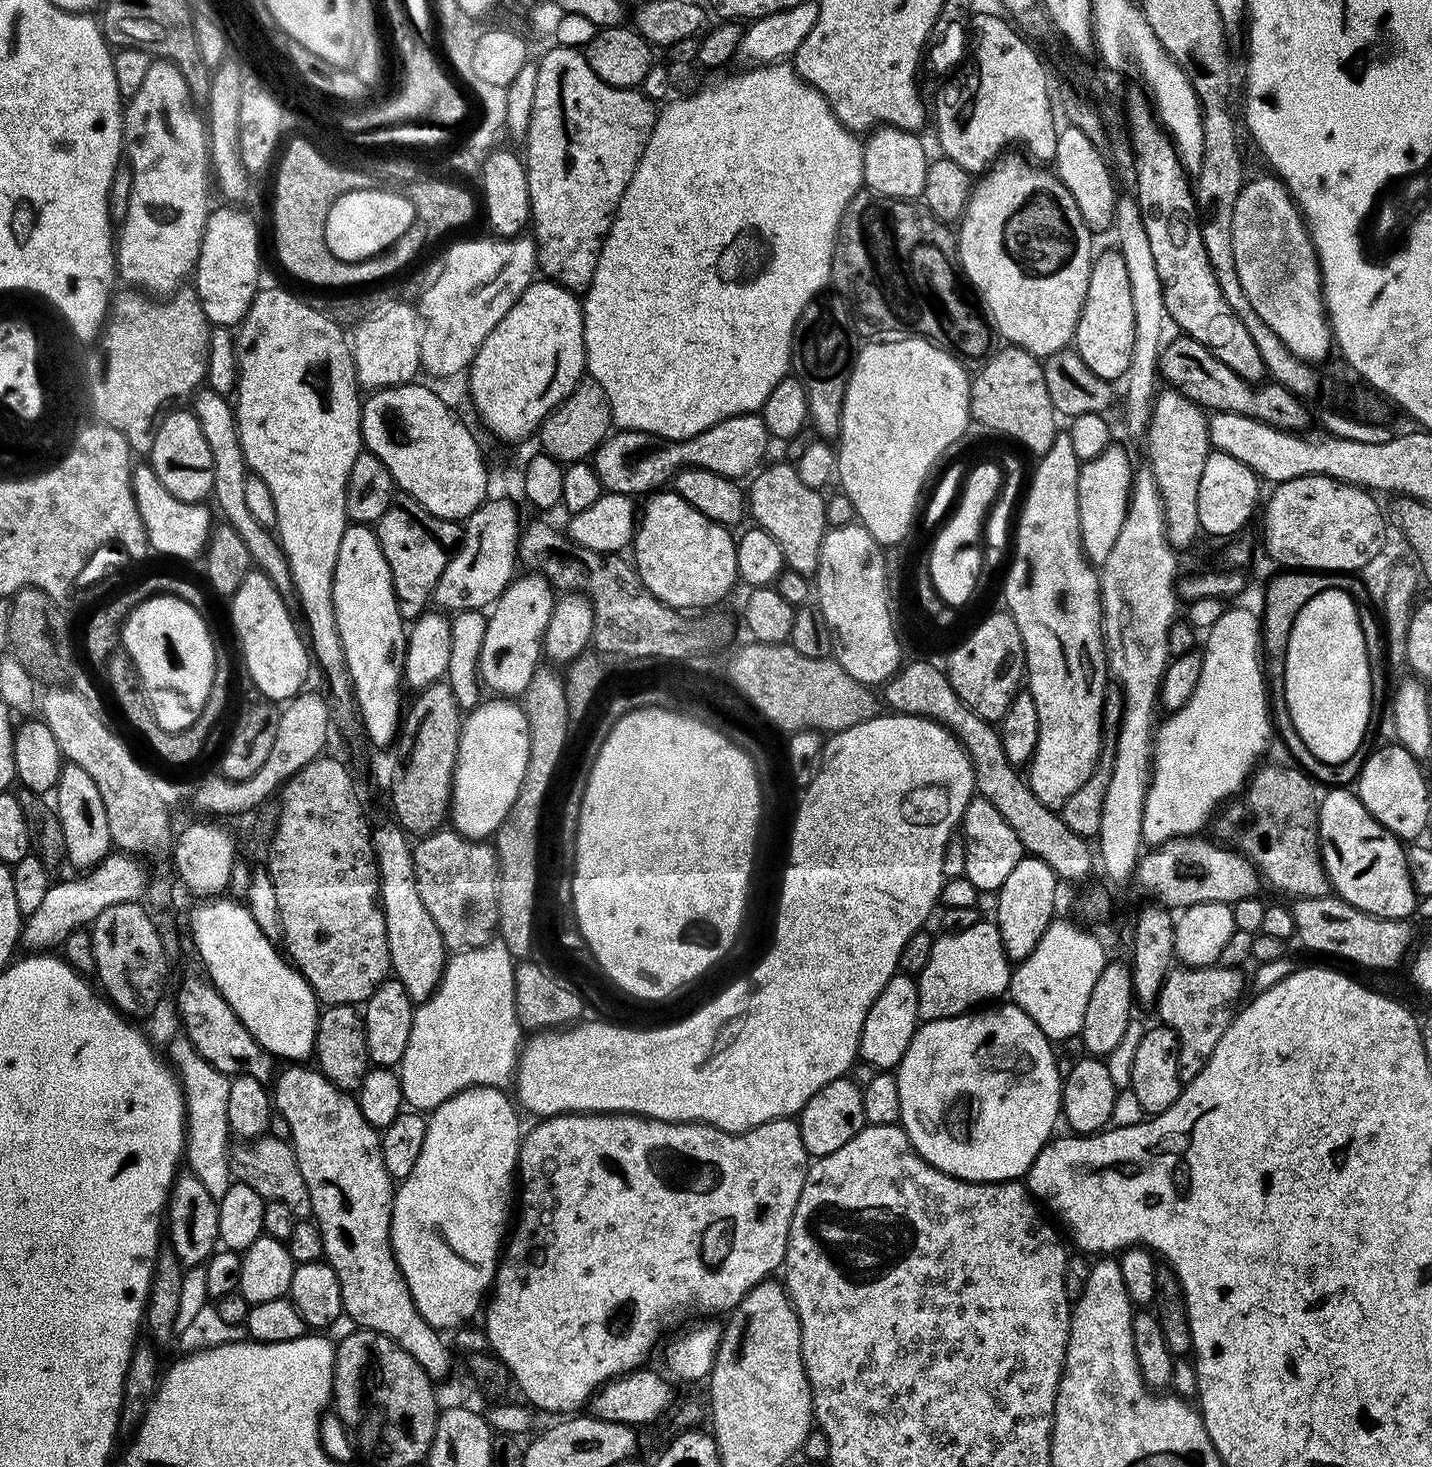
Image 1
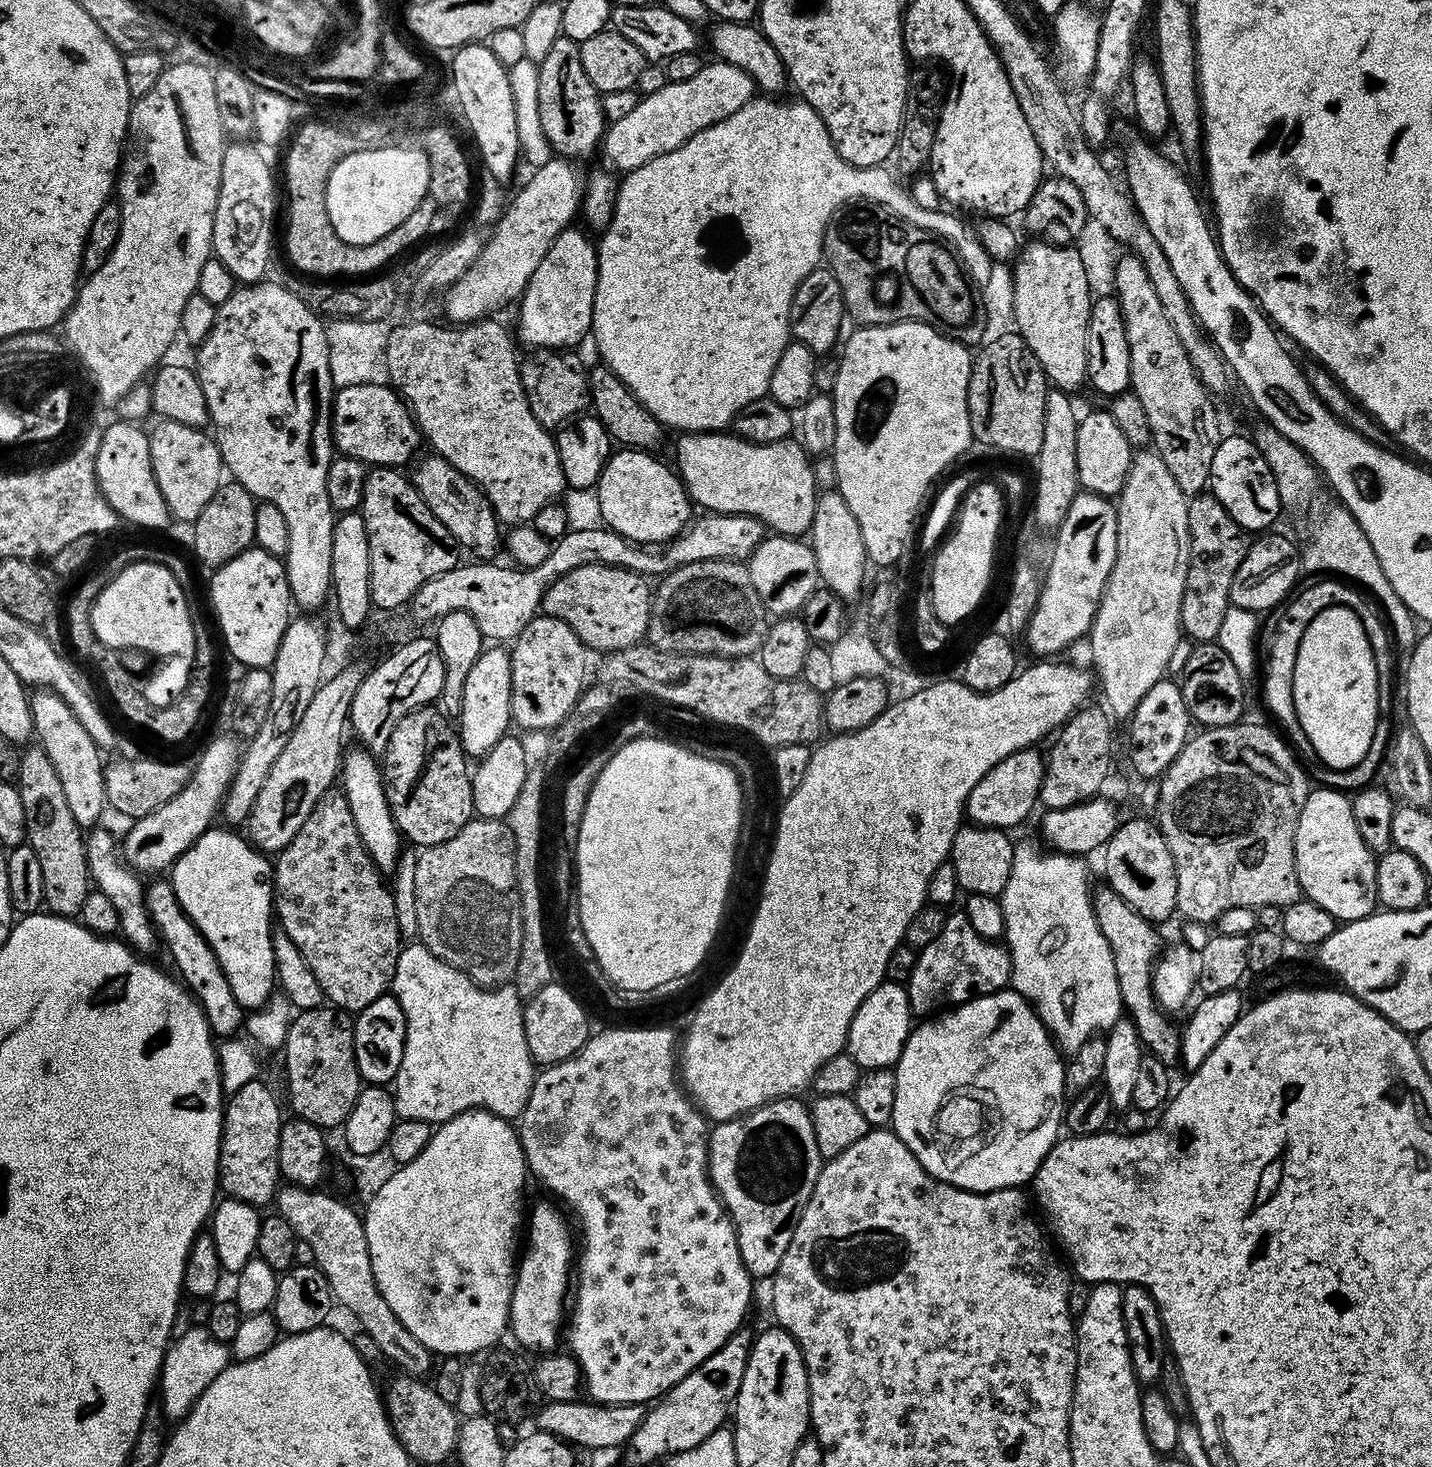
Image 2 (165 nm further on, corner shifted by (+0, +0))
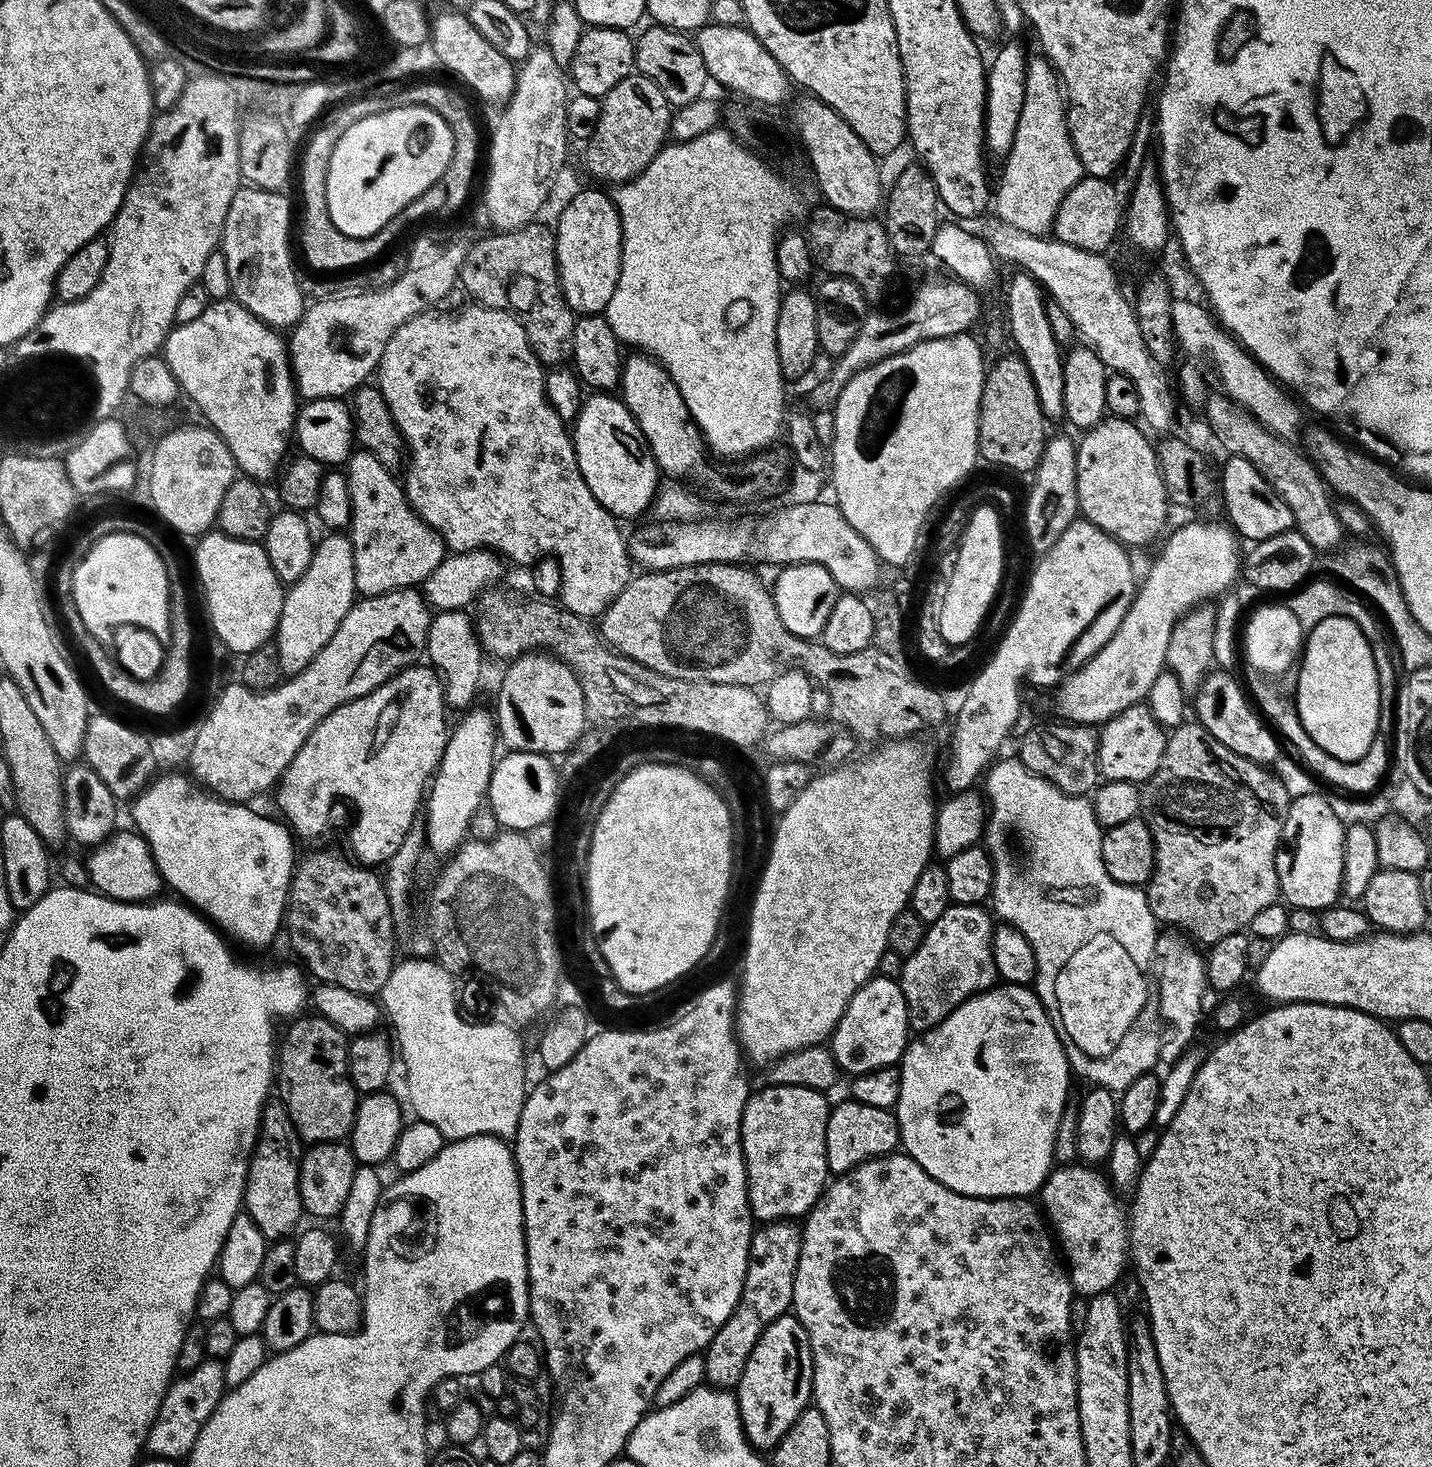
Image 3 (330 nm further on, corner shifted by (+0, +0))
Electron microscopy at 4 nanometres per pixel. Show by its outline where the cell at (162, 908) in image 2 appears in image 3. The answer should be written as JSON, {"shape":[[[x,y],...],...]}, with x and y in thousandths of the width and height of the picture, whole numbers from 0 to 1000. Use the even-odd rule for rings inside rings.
{"shape":[[[82,566],[72,575],[66,576],[62,581],[64,581],[60,584],[60,588],[64,599],[64,605],[70,610],[84,613],[86,616],[106,615],[112,610],[112,605],[115,605],[115,599],[112,598],[105,577],[97,567]]]}

